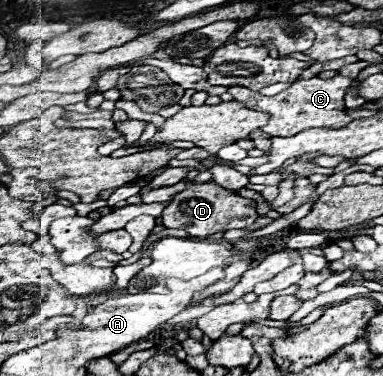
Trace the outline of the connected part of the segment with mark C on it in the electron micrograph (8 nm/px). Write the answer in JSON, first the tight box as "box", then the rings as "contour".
{"box":[229,75,353,137],"contour":[[[337,75],[333,79],[313,77],[313,79],[295,81],[289,89],[285,89],[273,97],[265,97],[261,93],[247,89],[247,87],[229,87],[229,93],[233,95],[235,101],[243,103],[245,107],[255,109],[255,111],[263,111],[269,115],[269,123],[261,129],[263,133],[275,135],[275,137],[291,137],[291,135],[297,135],[305,129],[313,129],[319,125],[325,125],[327,129],[341,129],[341,127],[349,125],[351,117],[345,111],[343,95],[351,83],[353,83],[353,79]]]}

